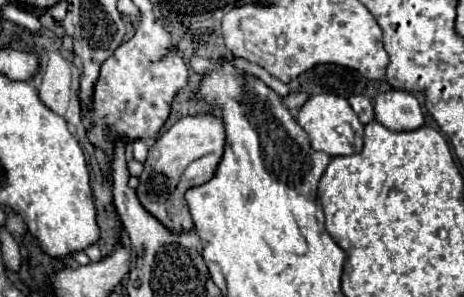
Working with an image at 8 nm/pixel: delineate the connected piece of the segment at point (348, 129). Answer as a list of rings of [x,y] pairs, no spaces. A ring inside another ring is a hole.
[[[334,94],[310,96],[306,100],[306,104],[300,108],[298,124],[308,134],[312,148],[326,152],[328,156],[348,156],[348,154],[358,153],[362,150],[364,126],[360,124],[358,116],[354,114],[354,110],[352,110],[352,106],[348,104],[346,98],[340,98],[340,96],[334,96]]]

